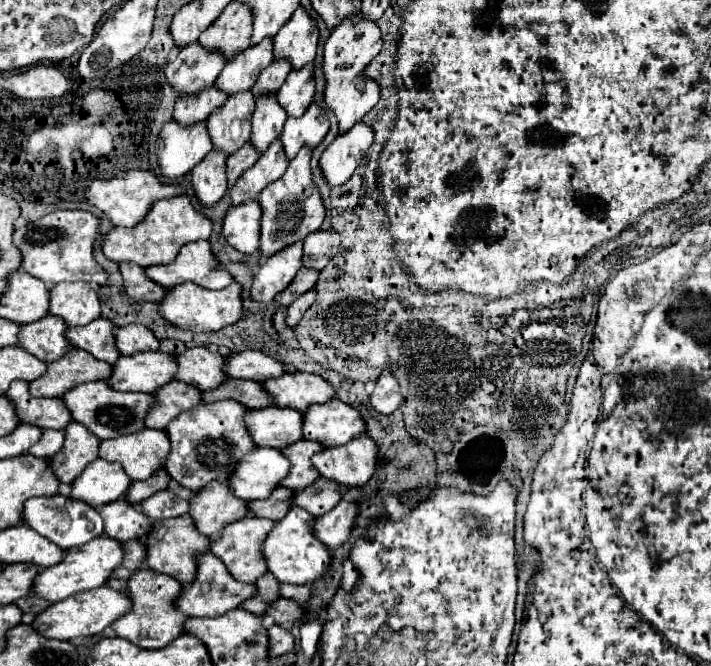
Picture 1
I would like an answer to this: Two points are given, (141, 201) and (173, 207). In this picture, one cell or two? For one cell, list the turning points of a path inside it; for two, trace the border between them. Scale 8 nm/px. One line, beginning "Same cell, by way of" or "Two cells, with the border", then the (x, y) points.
Two cells, with the border (111, 225), (121, 227), (136, 226), (138, 222), (144, 220), (148, 210), (150, 210), (150, 206), (154, 202), (184, 194)

